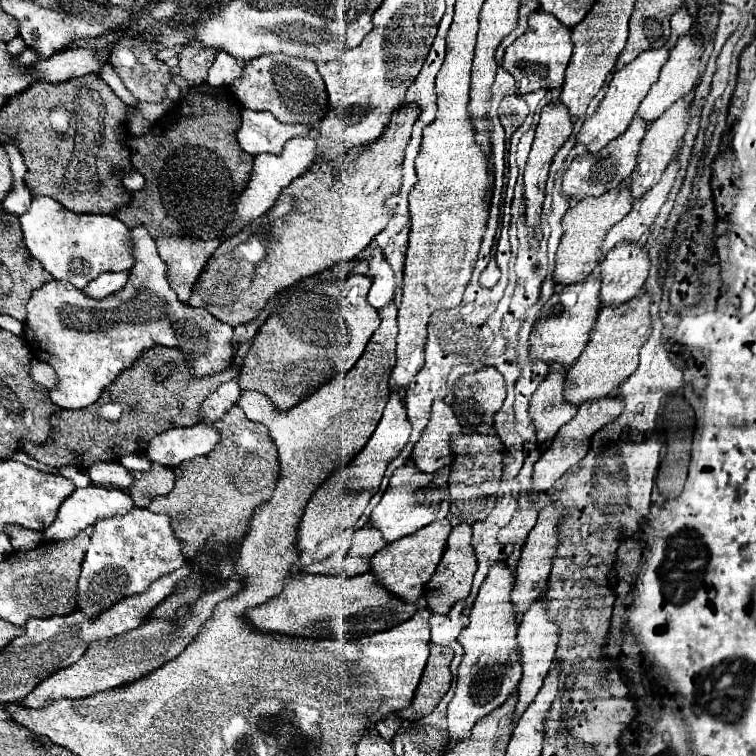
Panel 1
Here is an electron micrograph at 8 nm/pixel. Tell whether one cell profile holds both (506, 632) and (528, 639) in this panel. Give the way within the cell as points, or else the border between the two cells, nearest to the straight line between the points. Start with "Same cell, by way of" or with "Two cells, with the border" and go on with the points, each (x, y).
Two cells, with the border (516, 692), (522, 675), (522, 667), (520, 664), (517, 643), (519, 622)

